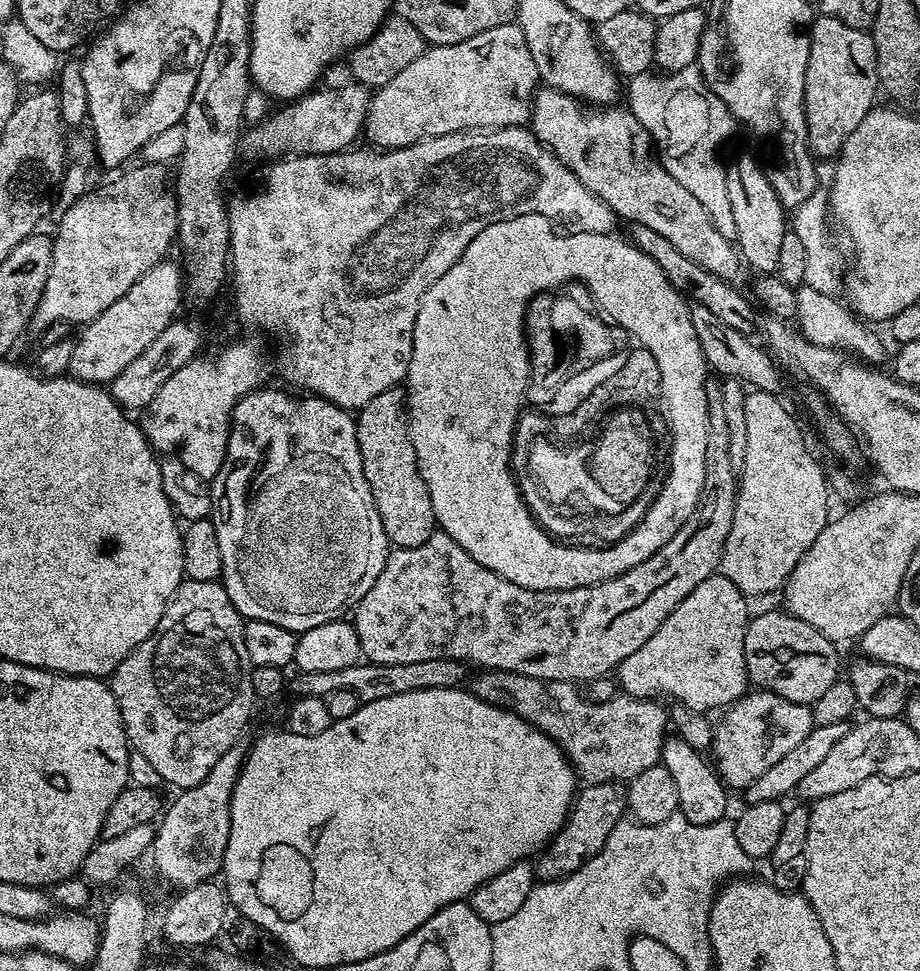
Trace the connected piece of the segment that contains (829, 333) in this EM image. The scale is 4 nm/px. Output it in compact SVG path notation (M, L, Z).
M807 286L796 288L796 301L798 310L796 311L796 326L801 336L808 341L814 342L823 348L837 348L850 354L860 357L865 363L880 366L886 358L886 346L879 334L860 319L843 302L838 302L833 295L823 294L820 290L814 290Z

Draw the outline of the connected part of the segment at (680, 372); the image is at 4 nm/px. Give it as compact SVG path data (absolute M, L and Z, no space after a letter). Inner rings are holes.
M536 212L534 214L526 214L525 216L515 216L509 220L503 220L502 222L494 222L490 226L486 226L486 230L482 230L478 235L470 242L470 246L466 246L466 250L460 256L458 262L454 262L454 266L450 266L450 270L446 270L446 274L442 274L442 278L438 278L438 282L431 284L426 290L426 294L422 298L422 302L418 306L418 318L414 322L414 330L412 331L412 353L410 354L410 366L408 367L408 379L406 381L406 395L408 398L408 429L410 430L410 442L414 442L414 454L416 455L416 461L418 462L418 470L422 474L422 482L426 482L426 490L430 494L430 506L434 506L434 514L436 515L436 523L439 531L450 534L450 538L454 538L454 542L458 542L458 546L462 546L462 550L466 550L466 554L470 554L470 558L474 558L478 562L482 562L482 566L486 566L486 570L490 570L494 574L498 574L502 578L506 578L510 582L514 582L518 586L523 588L529 588L535 592L545 592L546 590L570 590L571 588L588 588L592 584L597 584L603 580L609 580L615 576L621 576L626 570L630 570L634 566L638 566L642 562L646 562L646 558L650 558L650 554L654 554L658 549L666 542L670 542L670 538L674 535L682 526L682 522L686 522L686 518L690 518L690 514L696 508L696 503L700 497L700 491L702 490L702 474L706 470L706 414L708 413L708 403L706 402L706 382L710 379L710 369L708 364L704 360L702 354L702 346L698 346L698 334L694 334L694 326L690 322L690 314L688 309L690 307L689 301L685 299L681 292L675 288L668 280L666 274L659 268L658 262L643 253L642 250L635 247L635 245L629 242L627 239L619 240L619 235L613 234L607 236L606 234L586 234L585 232L573 232L571 230L558 230L557 225L553 221L548 220L544 216L540 216ZM566 275L573 276L575 278L582 278L583 281L593 283L593 287L598 290L598 294L602 296L606 302L606 306L610 307L610 310L614 310L617 318L622 318L623 325L632 328L632 332L636 332L636 336L640 336L640 340L644 340L648 344L648 356L617 356L616 358L616 400L622 400L622 402L628 402L632 400L632 412L642 416L644 424L646 424L646 430L648 430L648 440L650 440L650 446L648 450L654 450L654 454L650 454L648 460L648 472L646 472L646 478L642 482L642 488L626 502L620 504L618 510L608 510L608 508L602 508L598 504L592 502L592 498L586 496L586 492L582 492L580 488L576 490L570 490L570 492L564 492L564 494L552 494L552 458L556 458L554 452L560 452L562 454L568 454L568 428L564 424L554 424L554 438L552 440L552 424L536 424L536 432L512 432L512 420L516 420L516 400L520 400L520 389L522 385L521 363L526 354L526 343L522 342L521 329L518 325L518 319L521 316L522 310L525 309L526 304L530 303L535 297L537 291L542 289L543 286L549 282L554 282L555 279L565 277Z

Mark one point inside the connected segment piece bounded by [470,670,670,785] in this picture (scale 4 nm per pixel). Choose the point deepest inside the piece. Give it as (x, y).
(612, 741)

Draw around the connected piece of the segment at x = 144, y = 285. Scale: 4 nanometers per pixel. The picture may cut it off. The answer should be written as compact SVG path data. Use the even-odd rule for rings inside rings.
M168 263L155 264L138 278L138 282L134 282L134 286L130 286L130 290L126 290L122 298L118 298L118 302L114 302L114 306L106 306L98 318L79 329L80 340L74 343L74 354L68 367L72 379L107 385L172 323L179 313L176 311L180 308L180 298L182 300L182 268L179 263Z

